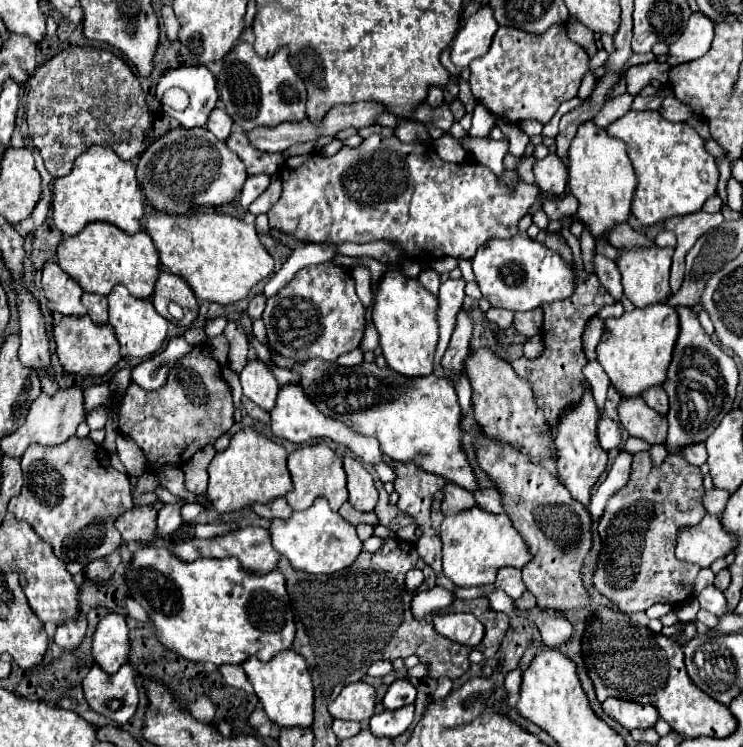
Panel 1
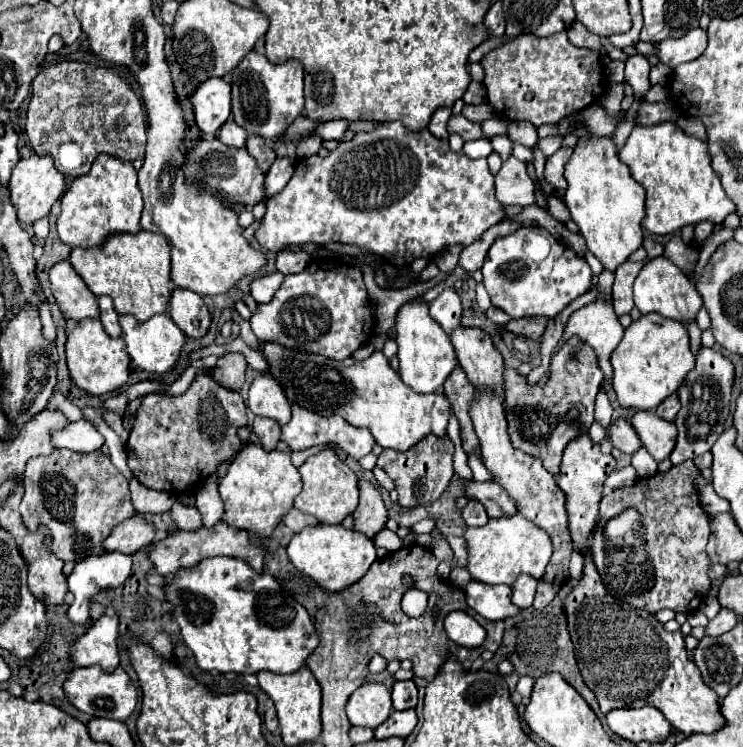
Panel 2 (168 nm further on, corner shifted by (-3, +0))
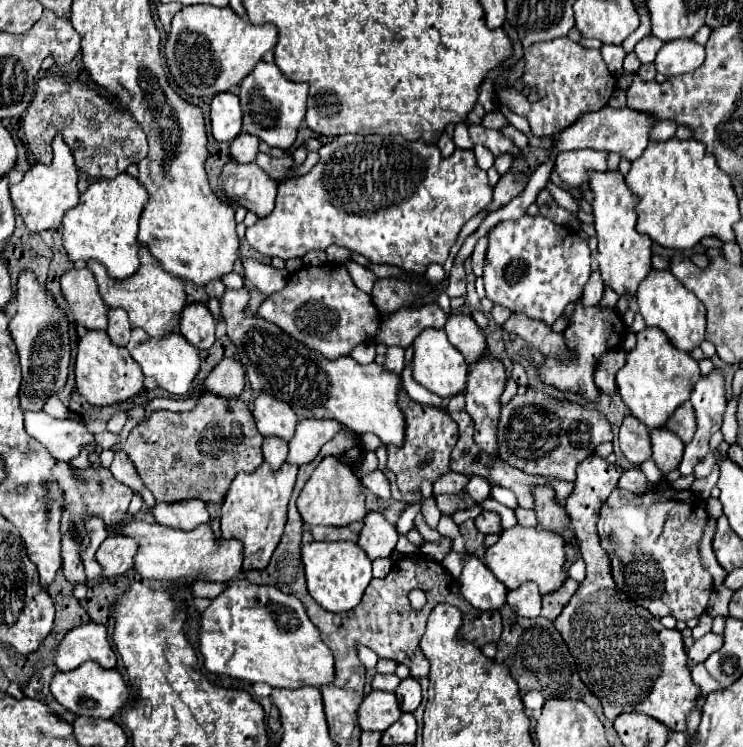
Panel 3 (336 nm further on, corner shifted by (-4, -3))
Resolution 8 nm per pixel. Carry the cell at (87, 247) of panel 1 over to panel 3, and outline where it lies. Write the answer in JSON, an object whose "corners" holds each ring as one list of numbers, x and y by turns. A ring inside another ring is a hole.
{"corners":[[140,247,138,257,140,257,140,269,132,277,122,279,122,281,116,281,114,277,110,277,98,261,88,261,86,267,94,273,98,291,108,307,122,307,128,313,132,327,144,329,150,337,162,337,162,335,174,331,180,321,180,311,186,305,184,281,168,275,160,267,160,263,156,263,156,257,148,249]]}

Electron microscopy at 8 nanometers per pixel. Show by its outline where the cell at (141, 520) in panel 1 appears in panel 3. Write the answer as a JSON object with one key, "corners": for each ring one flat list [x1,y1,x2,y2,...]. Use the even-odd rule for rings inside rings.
{"corners":[[112,533,108,535,96,551,96,559,104,569,104,577,116,577,134,567,134,555,138,543,132,537]]}

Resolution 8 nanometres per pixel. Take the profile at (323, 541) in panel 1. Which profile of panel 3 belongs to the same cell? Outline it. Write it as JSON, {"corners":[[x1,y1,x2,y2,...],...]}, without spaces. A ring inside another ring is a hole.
{"corners":[[312,541,302,545,302,563,306,569,308,593,316,599,318,605,332,613,344,613,354,609,364,589,372,579,370,559,364,555,364,549,354,541]]}

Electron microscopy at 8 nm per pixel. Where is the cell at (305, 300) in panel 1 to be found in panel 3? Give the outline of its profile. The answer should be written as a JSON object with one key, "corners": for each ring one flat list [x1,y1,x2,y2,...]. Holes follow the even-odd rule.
{"corners":[[324,263,320,267,304,265,298,273,292,273,288,285,270,295,260,307,258,317,278,325,288,335,296,337,308,349,318,351,328,359,340,359,360,345,374,341,380,325,380,313,372,299,362,293,344,265]]}

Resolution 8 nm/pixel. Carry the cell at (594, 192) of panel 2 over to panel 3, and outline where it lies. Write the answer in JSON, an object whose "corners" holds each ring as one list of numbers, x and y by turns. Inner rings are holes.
{"corners":[[588,171,592,199,594,229,598,239,598,263,604,283,608,283,618,295,636,293,640,281,648,275,650,267,650,245,652,239,636,231,636,195,626,185,620,171]]}

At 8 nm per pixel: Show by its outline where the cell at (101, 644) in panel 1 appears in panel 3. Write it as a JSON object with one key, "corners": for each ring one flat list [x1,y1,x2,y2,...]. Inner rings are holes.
{"corners":[[102,623,74,627,54,651,58,671,72,671,84,661,96,661,104,669,116,665,116,655,108,643,108,629]]}

